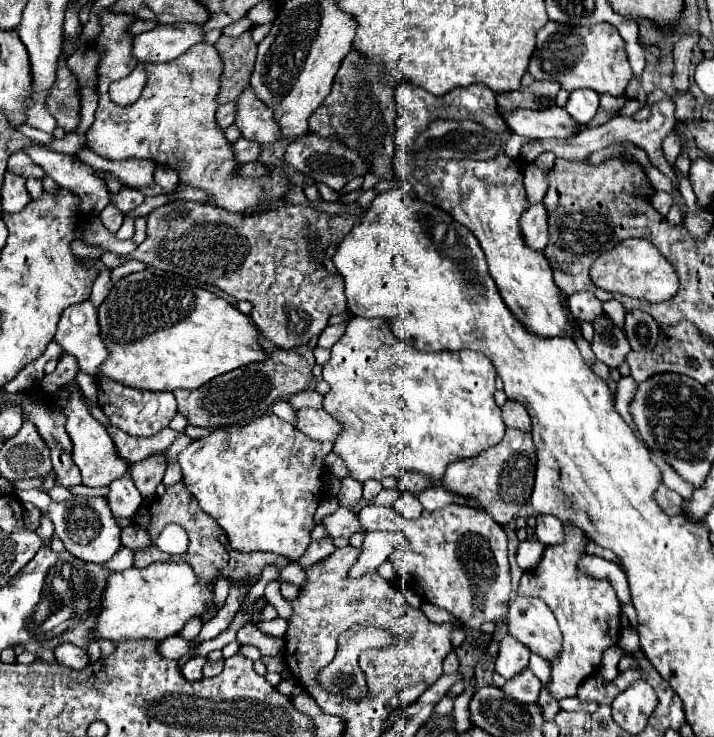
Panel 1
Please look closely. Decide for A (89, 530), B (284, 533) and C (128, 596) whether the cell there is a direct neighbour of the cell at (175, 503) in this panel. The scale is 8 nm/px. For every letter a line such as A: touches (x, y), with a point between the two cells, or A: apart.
A: apart
B: touches (224, 532)
C: touches (181, 562)

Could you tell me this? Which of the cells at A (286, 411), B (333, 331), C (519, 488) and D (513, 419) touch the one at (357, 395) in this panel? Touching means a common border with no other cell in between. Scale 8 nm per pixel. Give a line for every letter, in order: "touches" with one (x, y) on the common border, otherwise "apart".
A: apart
B: touches (341, 337)
C: touches (472, 456)
D: touches (502, 418)

